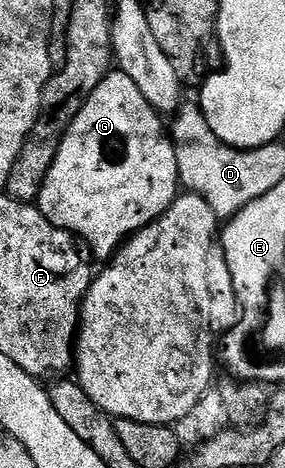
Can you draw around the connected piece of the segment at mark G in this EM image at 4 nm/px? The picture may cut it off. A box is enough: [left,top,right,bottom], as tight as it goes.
[35,71,179,263]

